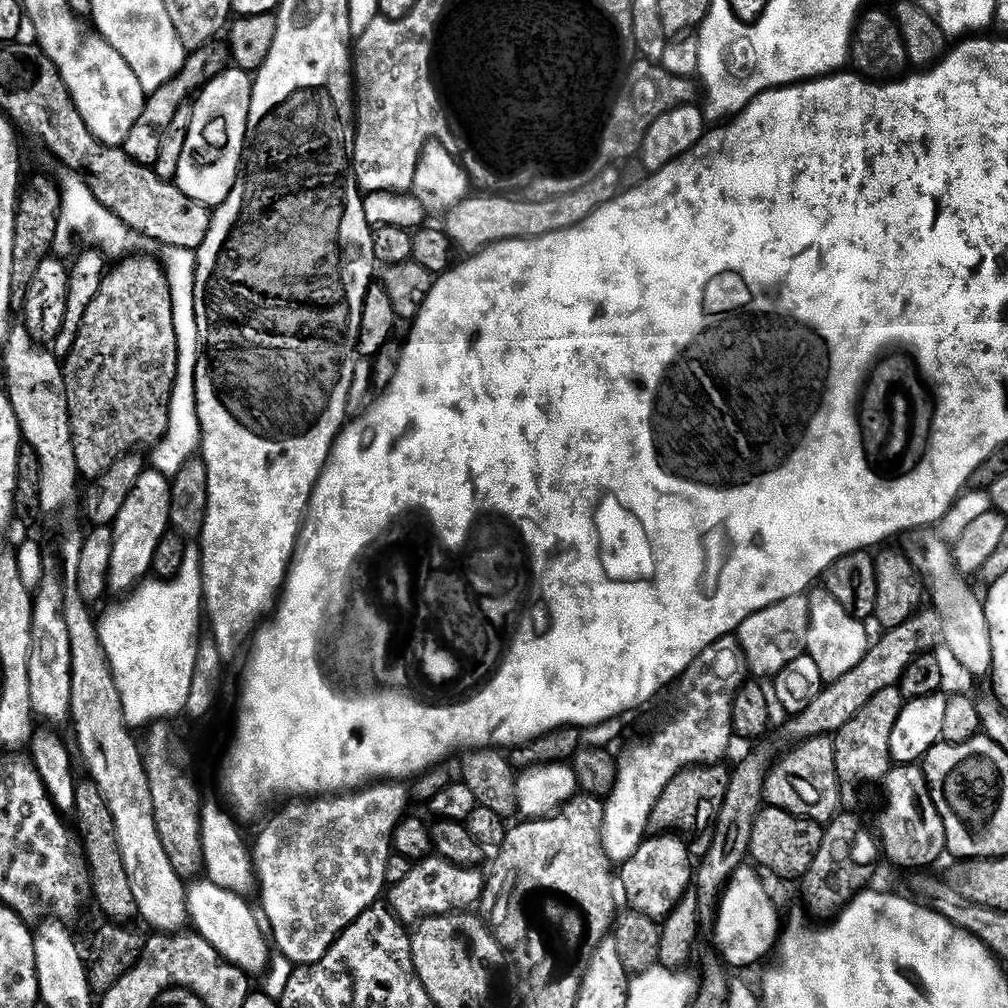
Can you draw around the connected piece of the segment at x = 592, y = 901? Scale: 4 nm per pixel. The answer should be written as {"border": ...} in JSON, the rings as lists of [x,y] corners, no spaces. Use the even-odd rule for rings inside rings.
{"border":[[[577,794],[551,816],[543,820],[525,819],[517,828],[509,827],[506,834],[508,848],[516,848],[516,856],[520,856],[520,872],[524,872],[524,876],[532,876],[532,880],[540,880],[540,884],[552,884],[552,888],[560,888],[560,892],[577,895],[585,904],[592,920],[595,948],[613,931],[618,915],[614,898],[618,880],[602,846],[603,821],[604,800],[593,794]]]}

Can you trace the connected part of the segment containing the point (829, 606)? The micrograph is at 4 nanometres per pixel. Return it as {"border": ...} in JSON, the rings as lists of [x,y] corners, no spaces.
{"border":[[[826,590],[819,591],[813,591],[810,596],[808,606],[810,618],[804,646],[806,655],[814,658],[814,662],[817,663],[822,678],[825,682],[831,682],[850,674],[850,670],[854,670],[854,666],[858,666],[858,662],[862,662],[868,655],[869,625],[865,621],[855,620],[850,614],[846,614],[846,610],[842,610],[842,605],[838,603],[838,598],[834,598],[834,594]]]}

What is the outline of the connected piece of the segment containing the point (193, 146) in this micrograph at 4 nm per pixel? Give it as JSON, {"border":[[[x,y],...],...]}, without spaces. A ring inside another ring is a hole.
{"border":[[[228,66],[221,76],[215,76],[203,85],[200,101],[195,101],[186,146],[182,146],[182,159],[178,161],[178,174],[174,181],[182,194],[194,198],[194,202],[202,202],[210,210],[226,202],[240,177],[246,159],[254,83],[253,73],[243,72],[235,66]]]}

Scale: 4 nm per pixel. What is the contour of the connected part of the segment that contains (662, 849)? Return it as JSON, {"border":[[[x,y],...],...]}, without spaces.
{"border":[[[652,834],[649,835],[634,850],[634,858],[630,858],[619,869],[618,880],[622,885],[622,892],[628,895],[631,911],[641,912],[658,922],[663,921],[665,916],[669,916],[674,910],[674,906],[686,894],[688,888],[694,884],[694,860],[688,853],[688,848],[679,840],[681,837],[676,834]]]}

